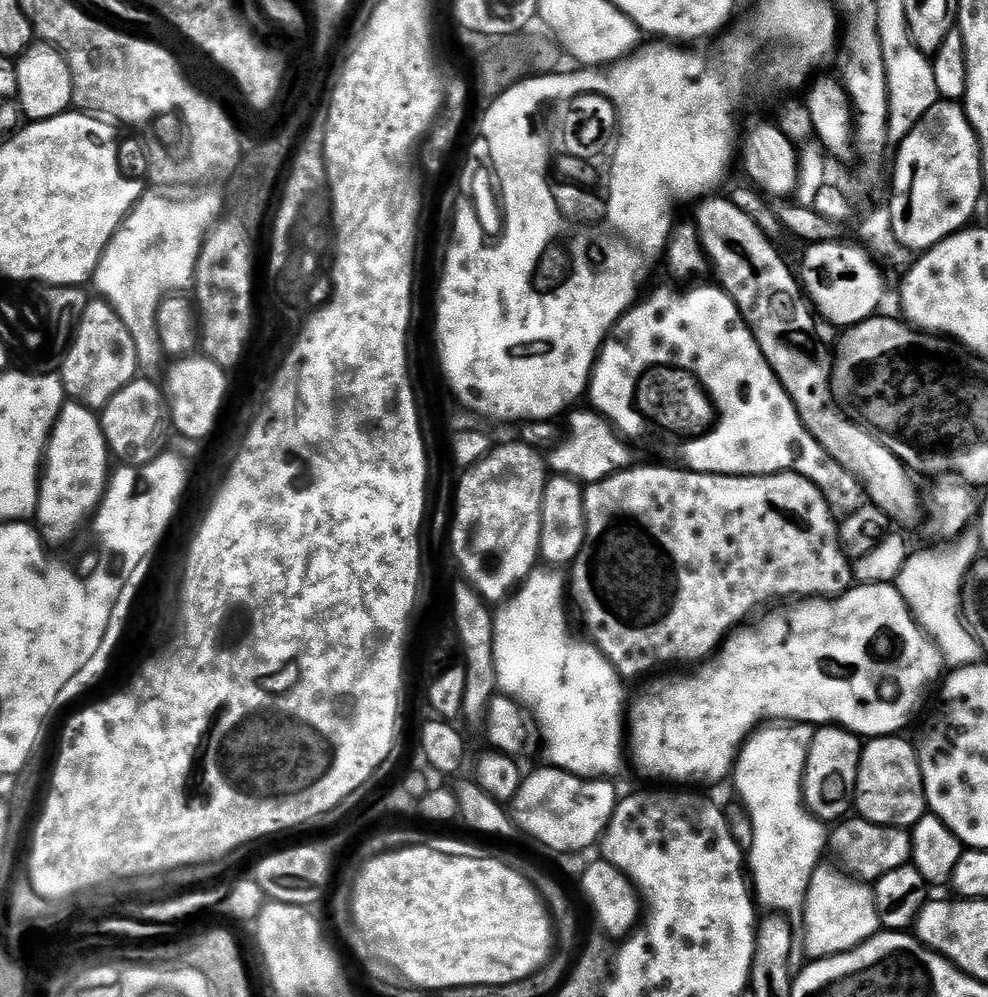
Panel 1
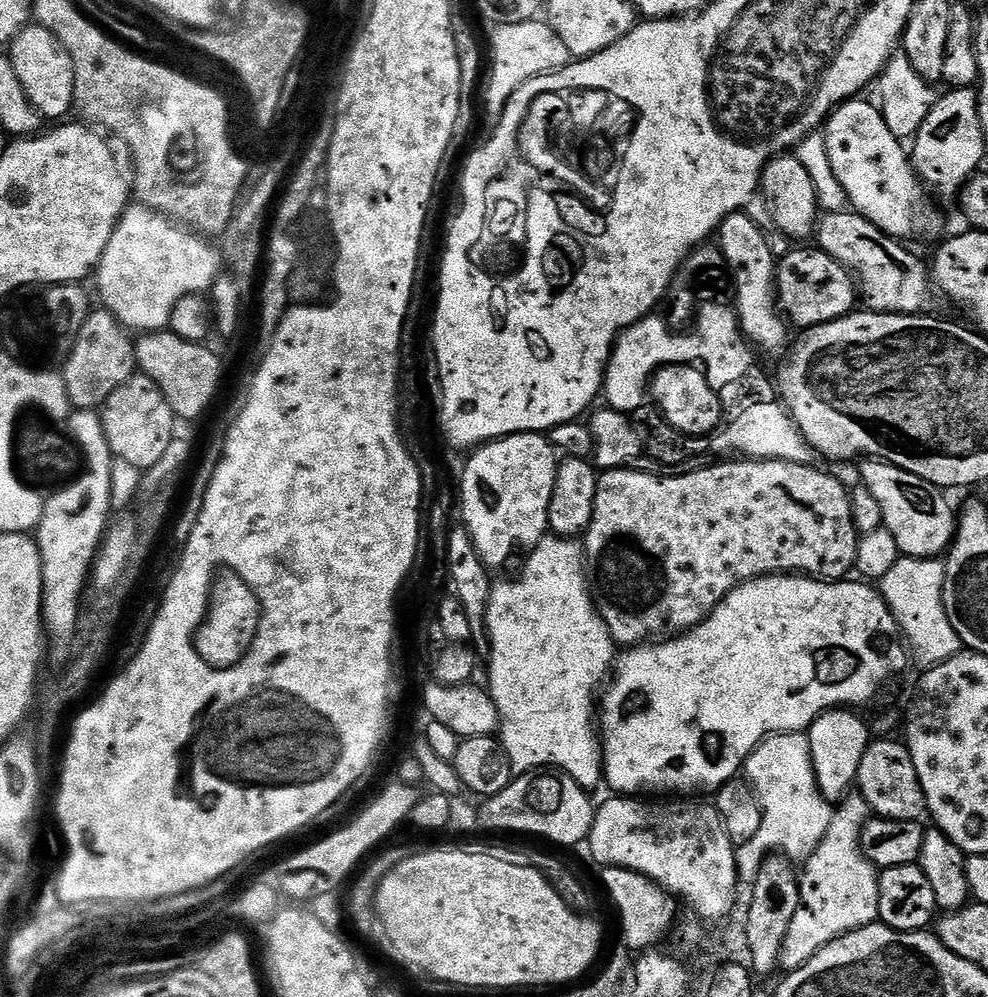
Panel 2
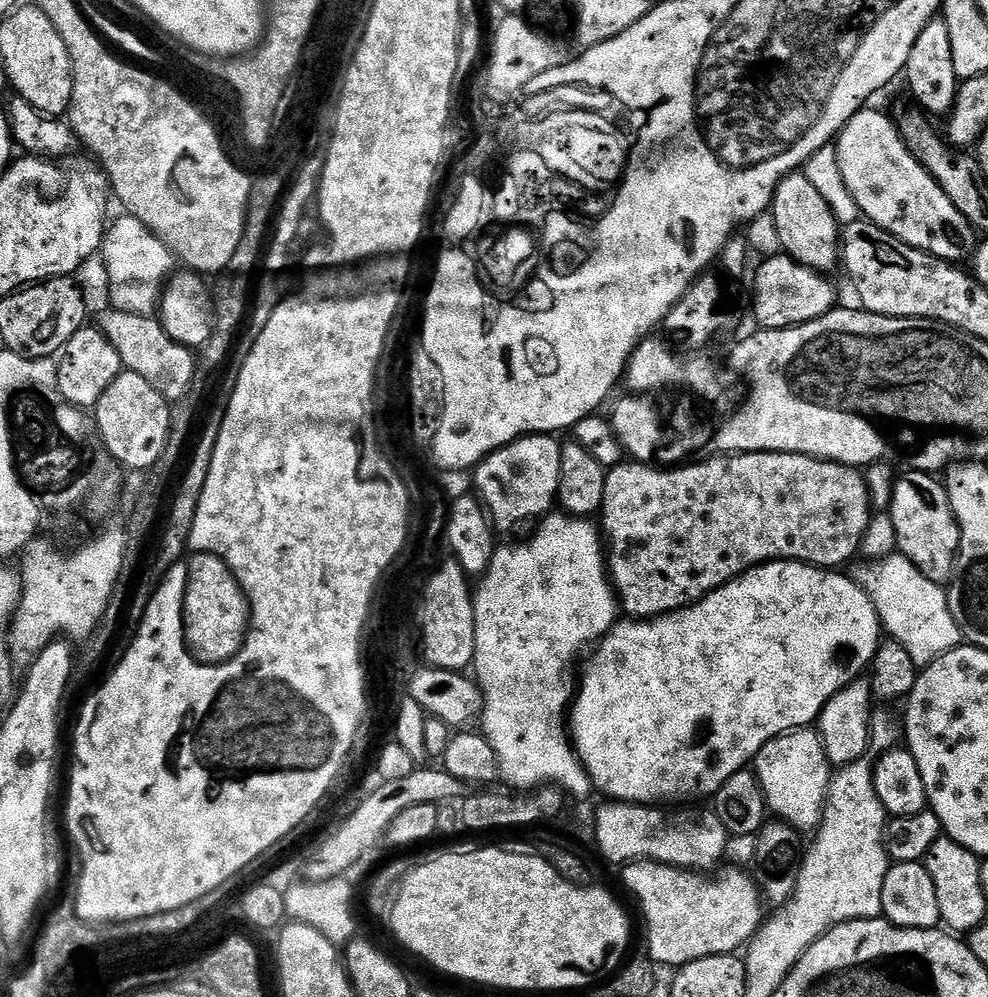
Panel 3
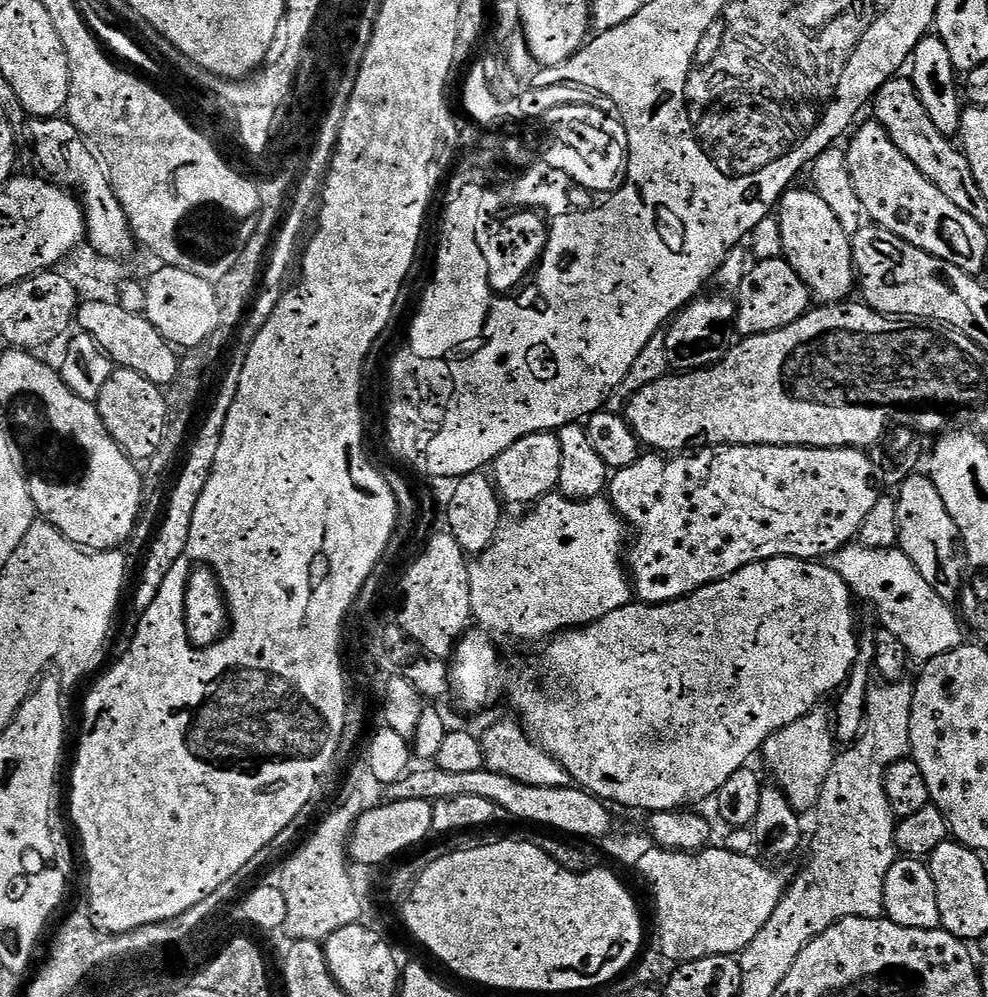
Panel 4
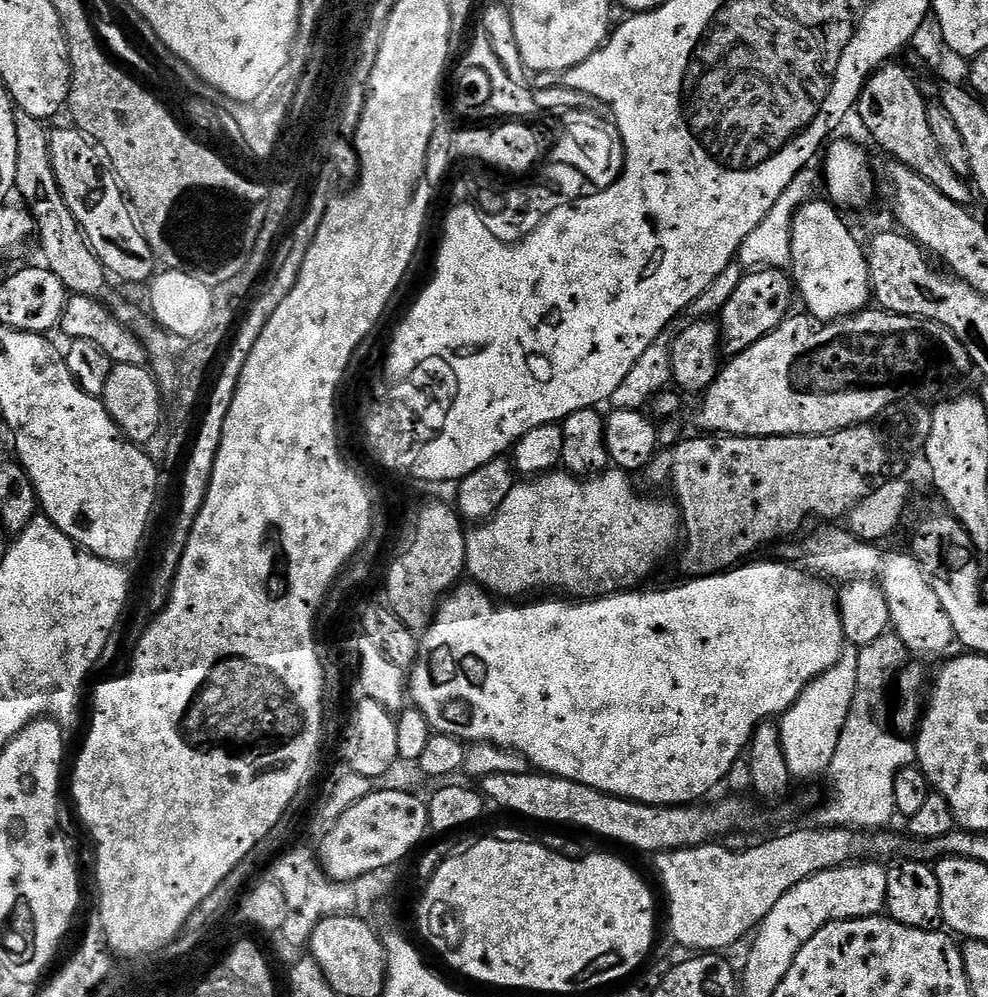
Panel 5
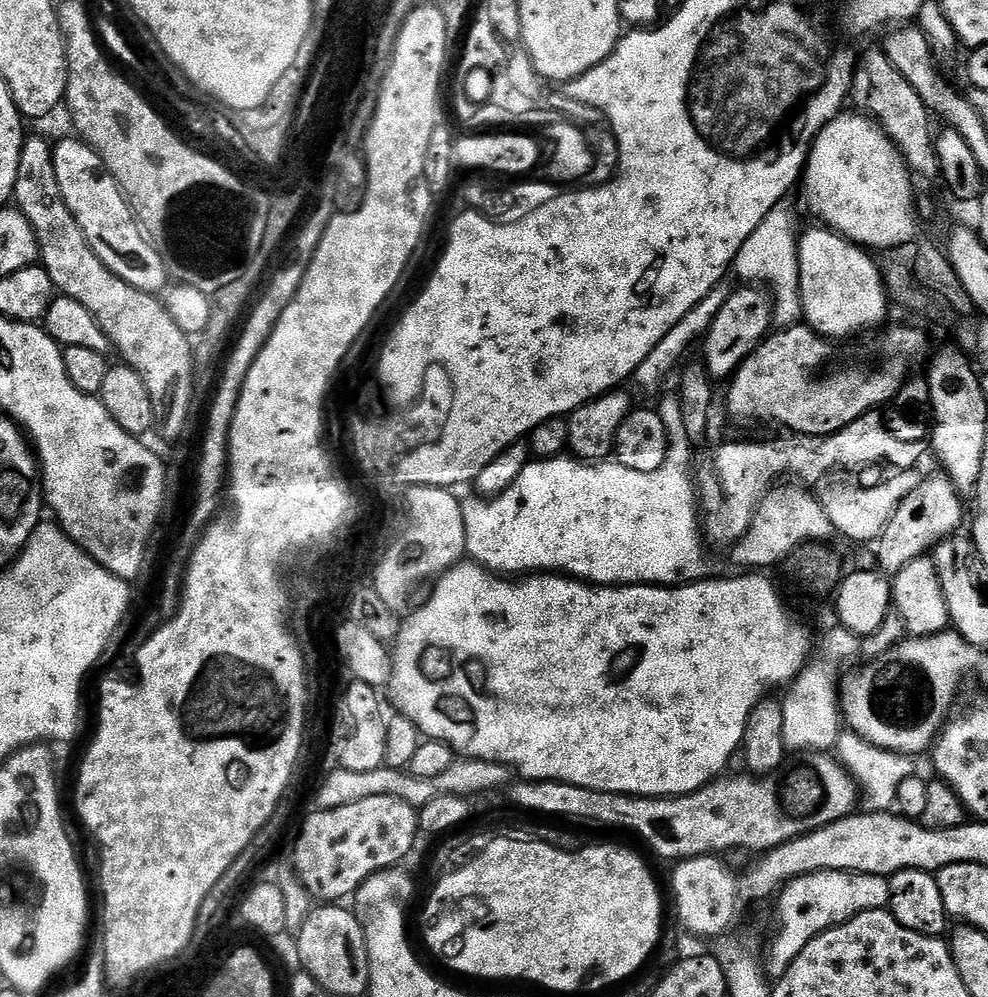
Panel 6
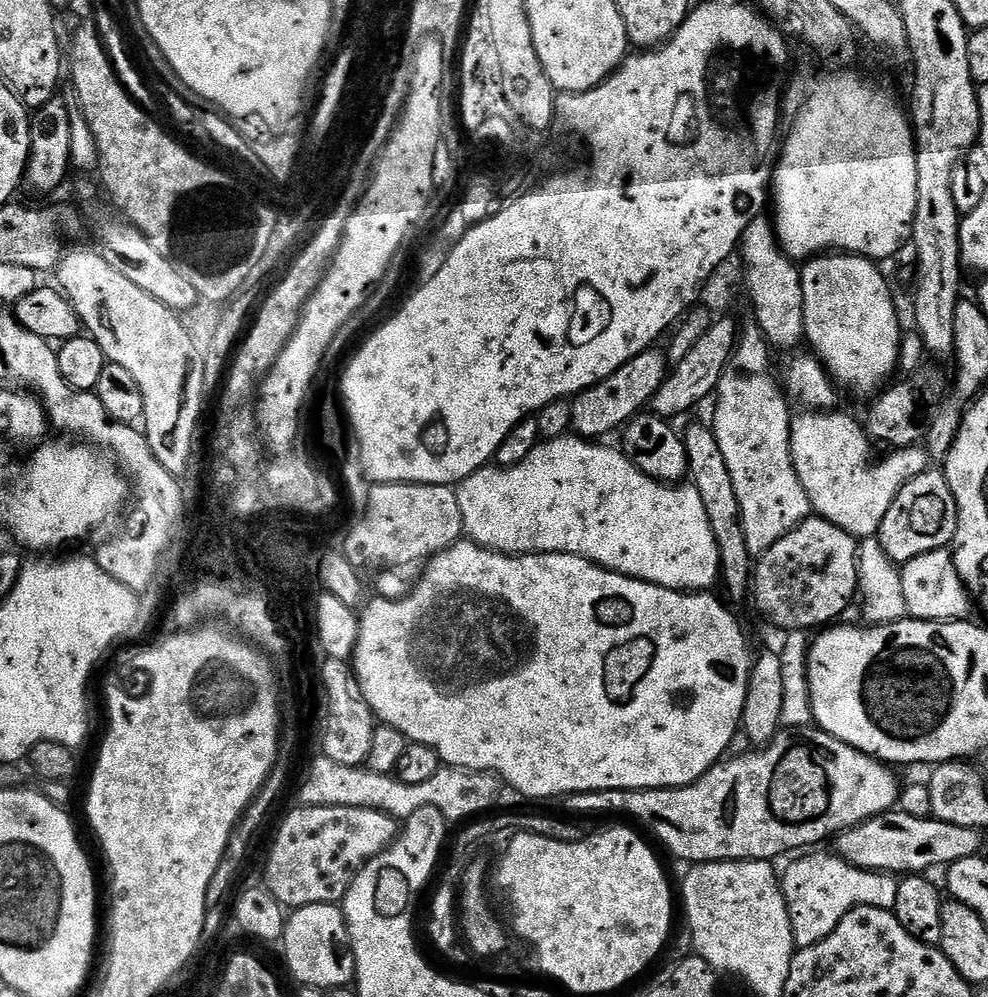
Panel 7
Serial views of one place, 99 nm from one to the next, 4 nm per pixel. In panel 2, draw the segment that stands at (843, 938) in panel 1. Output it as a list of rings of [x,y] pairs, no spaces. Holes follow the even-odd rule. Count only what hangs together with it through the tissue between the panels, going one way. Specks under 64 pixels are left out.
[[[849,794],[845,800],[835,805],[830,830],[826,830],[818,850],[814,850],[809,860],[803,861],[798,876],[800,905],[791,919],[790,930],[781,948],[779,967],[785,973],[796,972],[806,966],[806,962],[810,962],[818,950],[839,936],[879,921],[880,878],[877,868],[866,858],[860,845],[860,835],[869,818],[870,809],[864,797]]]

